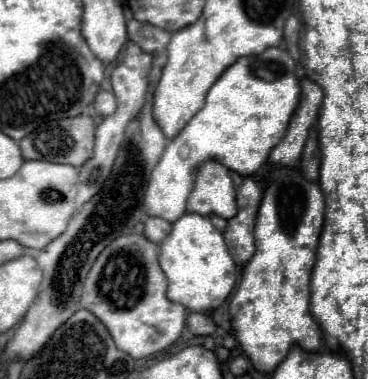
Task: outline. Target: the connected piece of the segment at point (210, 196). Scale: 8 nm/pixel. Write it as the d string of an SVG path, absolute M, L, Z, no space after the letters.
M208 160L196 174L196 186L188 198L188 208L202 216L234 218L238 212L236 192L230 172L216 160Z

